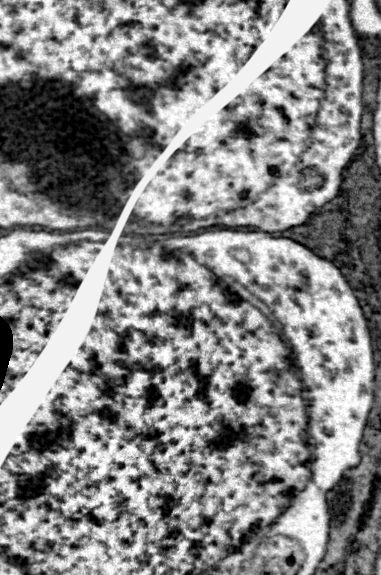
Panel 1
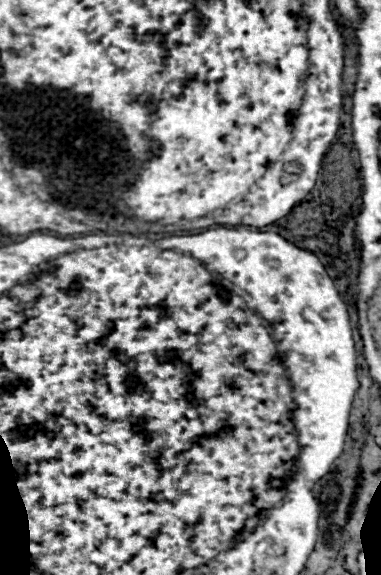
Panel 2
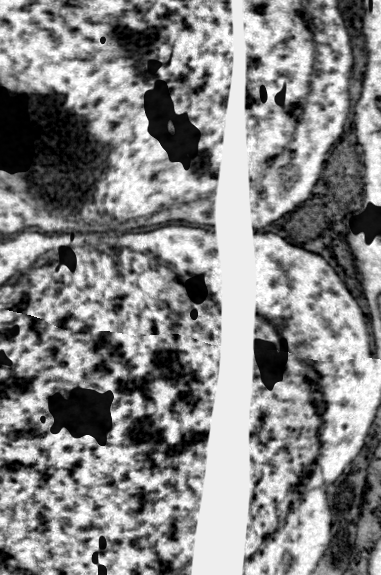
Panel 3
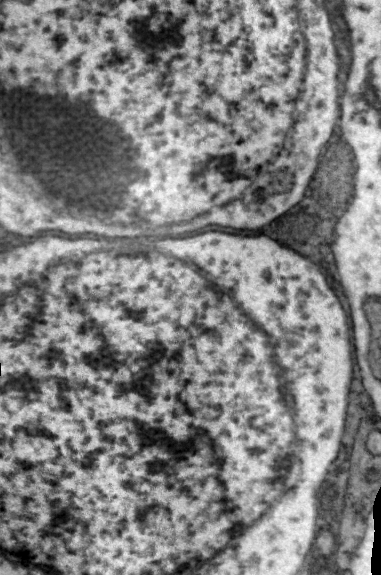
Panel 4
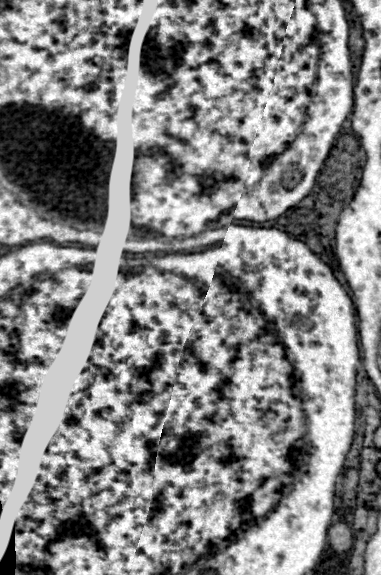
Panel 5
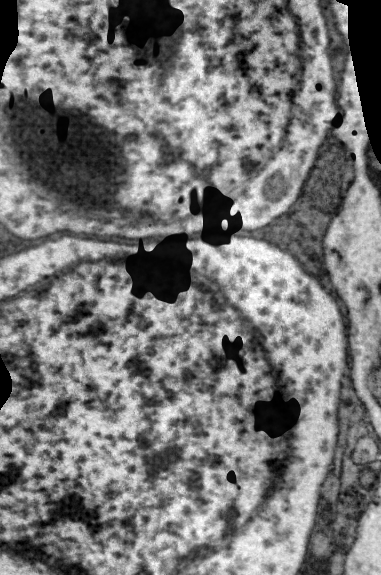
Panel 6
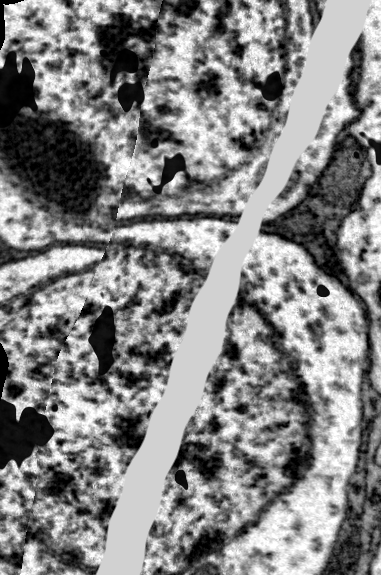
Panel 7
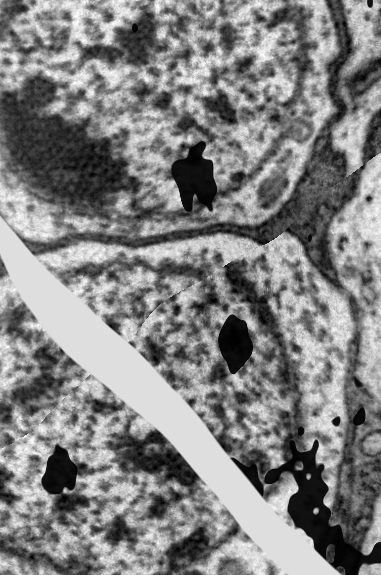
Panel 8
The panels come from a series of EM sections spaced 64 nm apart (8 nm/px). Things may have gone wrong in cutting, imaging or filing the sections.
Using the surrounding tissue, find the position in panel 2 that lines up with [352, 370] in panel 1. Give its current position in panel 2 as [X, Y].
[335, 358]

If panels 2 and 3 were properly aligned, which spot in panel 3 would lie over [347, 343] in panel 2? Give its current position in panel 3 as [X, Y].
[364, 343]

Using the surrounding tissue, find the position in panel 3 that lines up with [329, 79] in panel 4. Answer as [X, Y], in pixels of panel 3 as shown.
[340, 78]

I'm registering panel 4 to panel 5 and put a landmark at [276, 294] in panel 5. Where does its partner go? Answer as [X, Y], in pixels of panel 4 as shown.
[264, 303]

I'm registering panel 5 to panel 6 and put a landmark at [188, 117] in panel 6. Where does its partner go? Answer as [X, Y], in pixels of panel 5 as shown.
[196, 132]

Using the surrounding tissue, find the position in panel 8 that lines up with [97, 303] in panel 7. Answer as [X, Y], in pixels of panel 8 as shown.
[117, 317]

